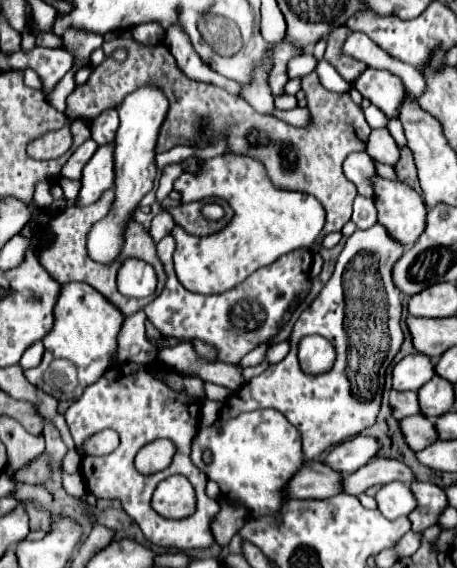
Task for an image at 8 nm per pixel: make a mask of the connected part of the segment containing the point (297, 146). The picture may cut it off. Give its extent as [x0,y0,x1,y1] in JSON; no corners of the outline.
[64,37,370,253]

